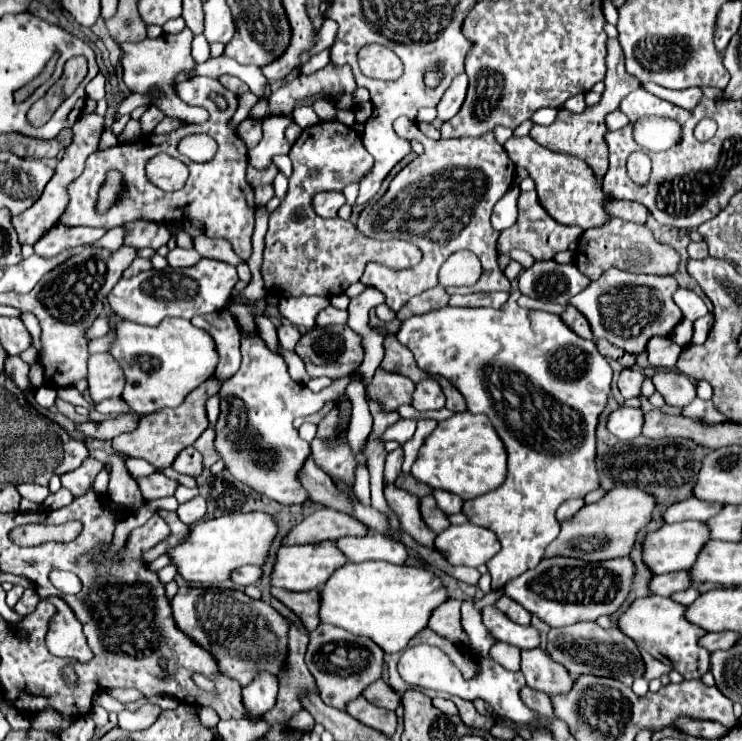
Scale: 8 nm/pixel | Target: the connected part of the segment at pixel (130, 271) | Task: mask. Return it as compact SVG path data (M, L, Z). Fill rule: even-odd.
M138 256L138 258L126 268L124 276L130 278L130 276L136 276L136 274L140 274L140 272L144 272L144 270L150 270L150 268L152 268L152 262L146 260L146 258L140 258L140 256Z

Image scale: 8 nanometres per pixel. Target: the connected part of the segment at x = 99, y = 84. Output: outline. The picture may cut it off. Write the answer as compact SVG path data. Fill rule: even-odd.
M96 74L96 78L92 78L90 82L88 82L88 86L86 86L86 94L88 94L88 98L92 98L92 100L102 100L104 98L104 86L106 86L106 78L102 76L102 74Z

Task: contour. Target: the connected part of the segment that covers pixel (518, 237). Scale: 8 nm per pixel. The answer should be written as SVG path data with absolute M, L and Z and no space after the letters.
M530 190L530 192L520 192L520 196L518 196L518 220L516 220L514 226L500 232L497 250L500 254L508 254L510 250L520 248L520 250L530 252L534 256L534 260L552 260L558 252L568 250L570 242L578 240L580 234L582 234L582 228L564 226L564 224L558 224L556 220L552 220L546 214L546 210L540 206L536 190Z

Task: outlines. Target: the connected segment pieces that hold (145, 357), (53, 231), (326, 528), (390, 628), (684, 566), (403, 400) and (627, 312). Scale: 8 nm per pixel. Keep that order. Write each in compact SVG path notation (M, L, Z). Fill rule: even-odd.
M164 318L158 326L142 326L128 320L118 320L112 330L114 340L108 354L116 358L126 376L122 400L142 416L164 406L180 406L196 386L214 374L218 362L214 340L208 332L194 328L188 320Z
M58 222L58 226L52 226L42 234L42 238L34 244L34 252L42 258L54 258L54 256L62 254L64 250L94 244L104 234L106 232L100 228L86 228L86 226L68 228Z
M322 508L310 516L306 516L294 528L290 528L282 542L286 546L316 544L316 542L324 542L324 540L336 542L338 538L344 538L344 536L366 536L368 532L370 530L356 518L330 510L330 508Z
M346 562L328 578L328 582L320 588L320 620L324 624L332 624L338 628L344 628L356 636L366 636L380 644L380 648L388 654L400 652L408 646L412 636L420 632L432 610L448 600L448 594L440 582L440 578L432 572L432 568L420 568L420 566L396 566L388 562L360 562L352 564Z
M678 522L678 524L664 524L654 532L646 532L642 540L642 560L654 574L666 574L672 570L688 570L704 542L708 542L708 528L704 522Z
M382 368L376 370L374 380L368 386L370 398L378 400L384 410L396 410L400 404L410 404L414 390L415 383L412 380Z
M610 268L598 280L590 282L590 286L576 294L568 304L588 318L596 338L606 338L630 354L640 354L652 336L668 336L672 328L682 320L682 312L672 300L676 290L678 282L674 276L632 274Z

